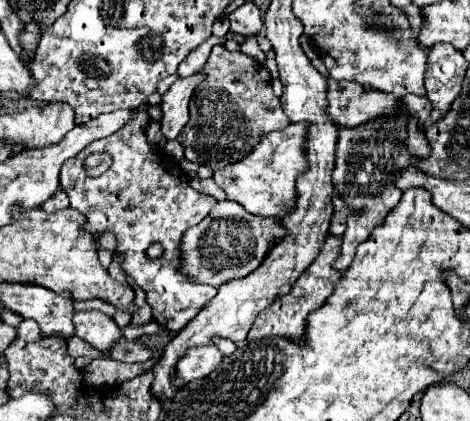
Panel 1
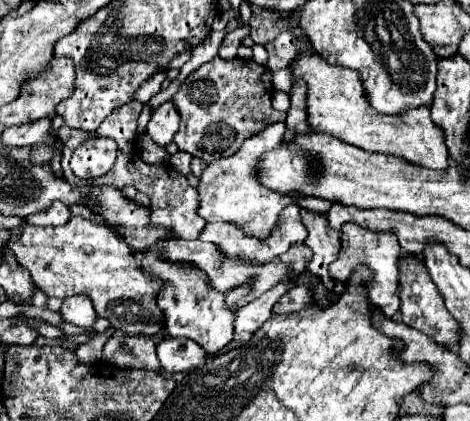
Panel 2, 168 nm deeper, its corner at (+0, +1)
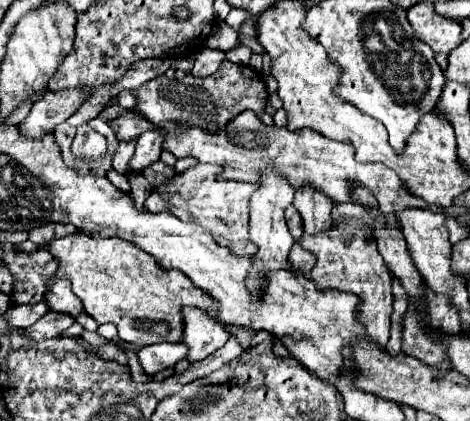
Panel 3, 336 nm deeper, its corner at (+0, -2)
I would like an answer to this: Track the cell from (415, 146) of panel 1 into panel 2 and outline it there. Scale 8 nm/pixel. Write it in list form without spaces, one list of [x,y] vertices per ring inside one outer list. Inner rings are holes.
[[[292,28],[292,32],[296,32],[296,36],[300,36],[300,42],[304,44],[302,56],[296,56],[290,68],[296,80],[302,78],[306,82],[306,112],[312,132],[324,132],[348,144],[356,144],[358,148],[364,148],[368,152],[392,154],[424,168],[448,168],[448,148],[444,144],[444,132],[440,132],[440,128],[432,122],[428,106],[408,110],[402,116],[384,116],[376,112],[364,96],[364,86],[356,70],[328,64],[324,56],[314,52],[302,28]]]

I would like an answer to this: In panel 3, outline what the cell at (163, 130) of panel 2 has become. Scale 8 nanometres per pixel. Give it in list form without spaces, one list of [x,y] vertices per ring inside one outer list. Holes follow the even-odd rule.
[[[146,131],[140,135],[136,143],[136,153],[130,163],[130,173],[140,173],[144,167],[148,167],[152,161],[160,159],[162,153],[164,135],[158,131]]]

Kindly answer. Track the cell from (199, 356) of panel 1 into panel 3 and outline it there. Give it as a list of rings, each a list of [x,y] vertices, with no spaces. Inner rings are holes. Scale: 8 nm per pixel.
[[[156,343],[138,349],[140,365],[148,375],[172,369],[178,361],[186,359],[186,355],[188,355],[186,343]]]

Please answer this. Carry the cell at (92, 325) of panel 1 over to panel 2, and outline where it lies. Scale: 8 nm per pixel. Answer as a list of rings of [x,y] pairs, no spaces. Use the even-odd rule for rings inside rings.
[[[72,296],[72,298],[64,300],[60,314],[66,322],[82,326],[82,328],[92,328],[94,320],[96,320],[96,312],[94,312],[88,296]]]

